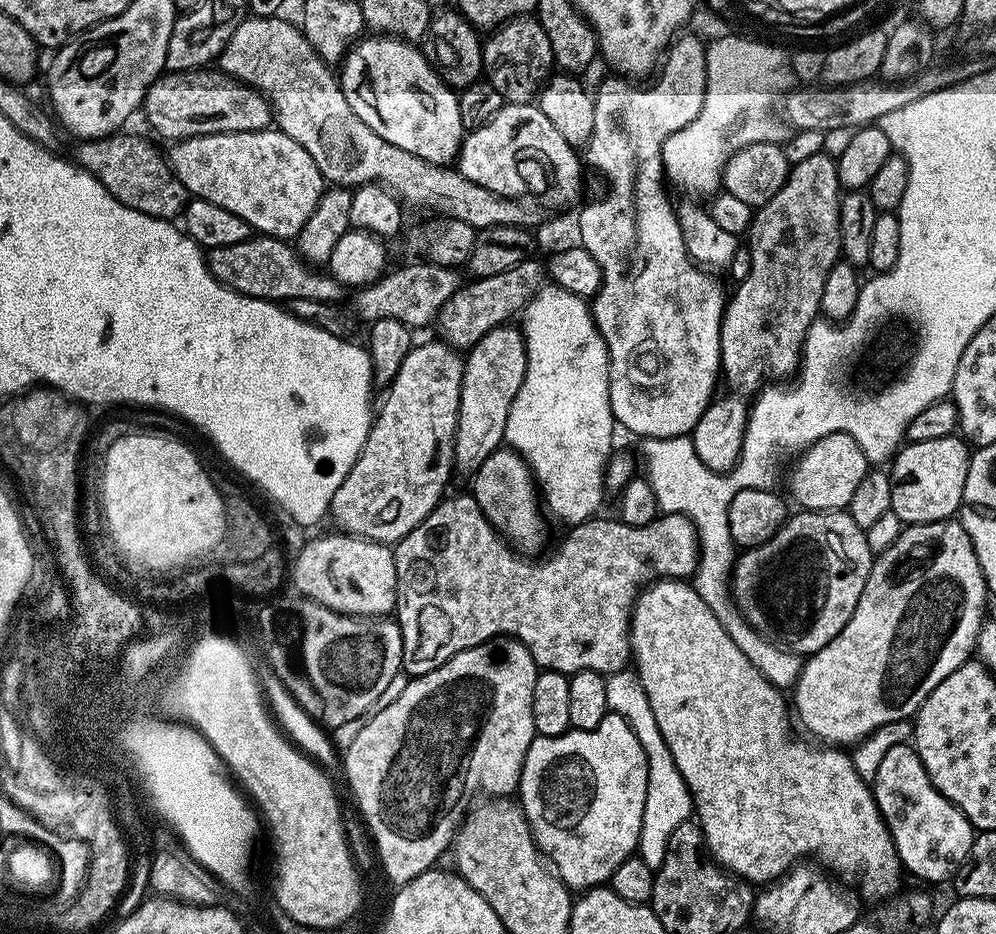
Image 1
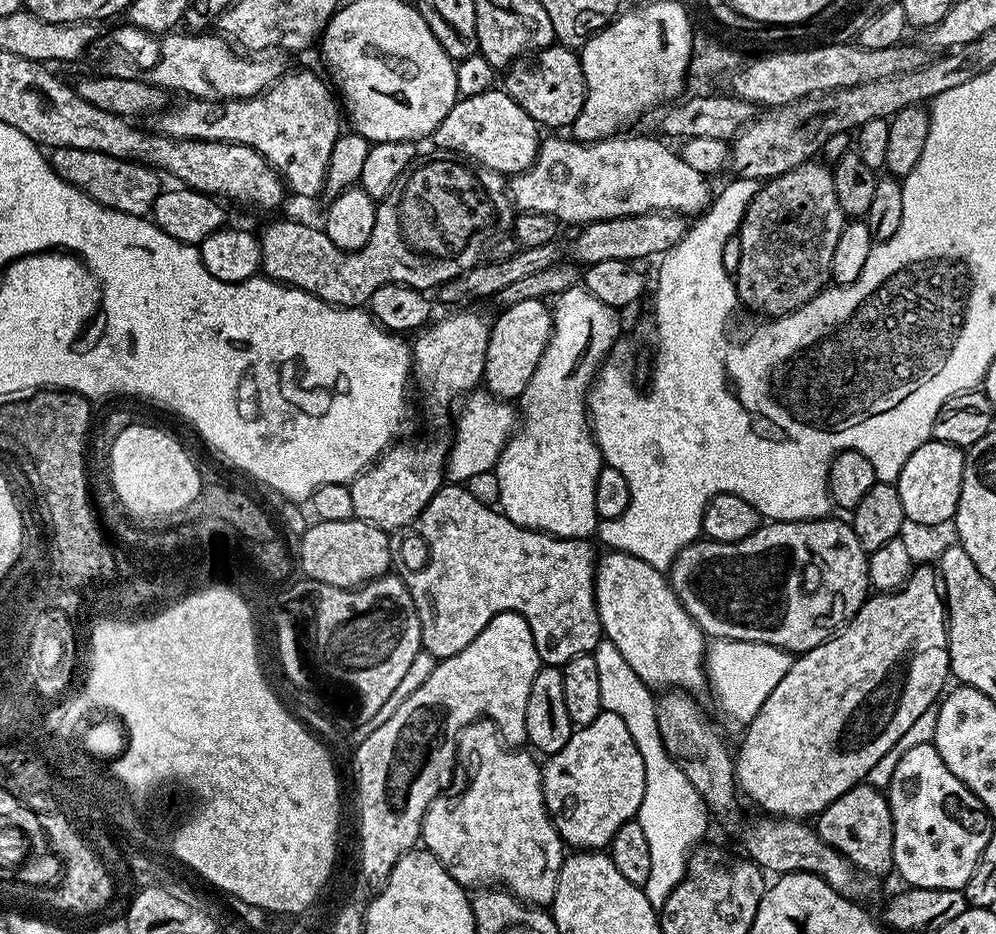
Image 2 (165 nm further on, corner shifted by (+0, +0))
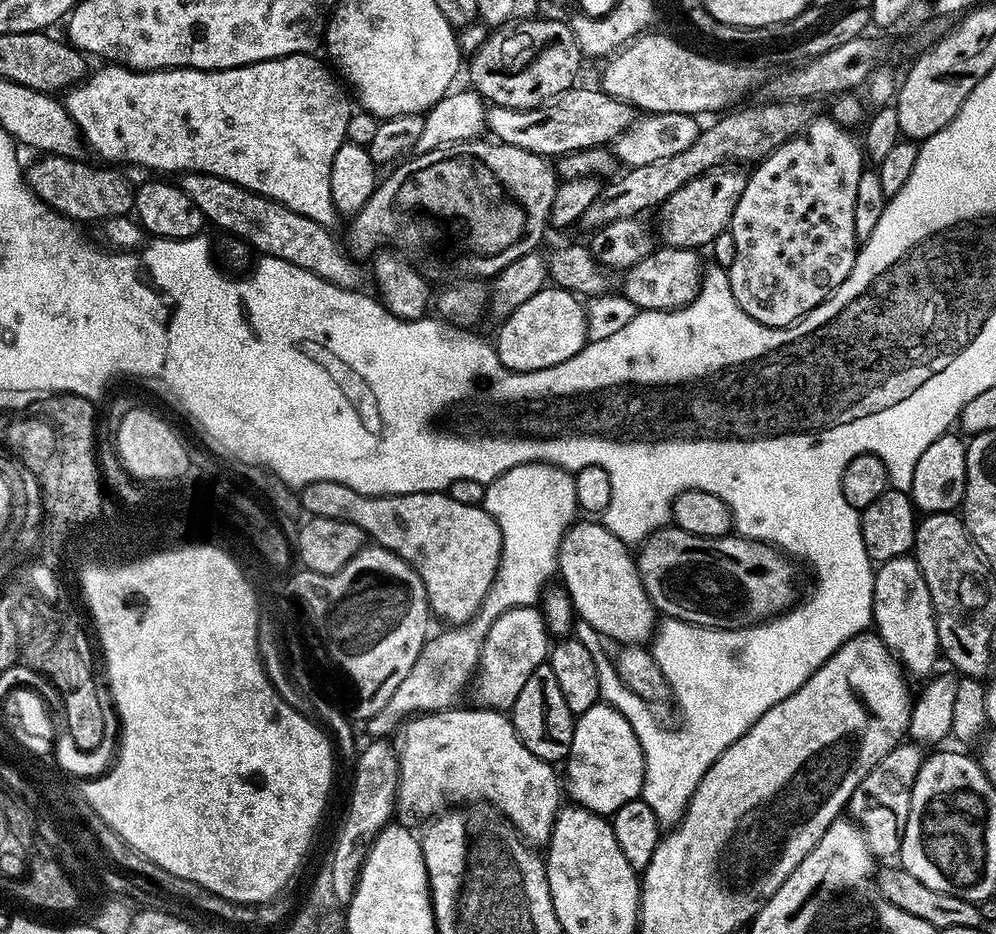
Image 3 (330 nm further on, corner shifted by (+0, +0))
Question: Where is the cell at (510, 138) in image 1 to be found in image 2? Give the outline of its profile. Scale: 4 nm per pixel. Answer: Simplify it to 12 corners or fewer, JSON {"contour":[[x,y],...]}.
{"contour":[[503,90],[457,99],[430,140],[501,174],[542,143]]}

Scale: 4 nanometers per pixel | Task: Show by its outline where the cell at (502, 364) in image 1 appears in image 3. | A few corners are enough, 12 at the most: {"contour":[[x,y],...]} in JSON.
{"contour":[[545,286],[499,325],[515,372],[546,370],[588,343],[576,293]]}

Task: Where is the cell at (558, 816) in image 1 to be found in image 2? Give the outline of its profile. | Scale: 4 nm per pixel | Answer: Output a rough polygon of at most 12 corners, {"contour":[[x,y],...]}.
{"contour":[[602,710],[543,761],[569,849],[607,849],[637,819],[642,754]]}

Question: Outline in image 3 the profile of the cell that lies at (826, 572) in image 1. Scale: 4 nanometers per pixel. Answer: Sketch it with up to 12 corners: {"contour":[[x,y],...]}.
{"contour":[[675,526],[640,581],[665,617],[748,628],[793,607],[779,548]]}

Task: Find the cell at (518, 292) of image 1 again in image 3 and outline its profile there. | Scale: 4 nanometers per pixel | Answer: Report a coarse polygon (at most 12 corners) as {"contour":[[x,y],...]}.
{"contour":[[721,166],[658,209],[669,248],[707,249],[729,231],[747,175]]}

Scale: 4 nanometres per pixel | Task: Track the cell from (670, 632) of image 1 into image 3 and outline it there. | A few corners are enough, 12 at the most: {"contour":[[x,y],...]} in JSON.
{"contour":[[573,523],[558,576],[573,613],[617,645],[653,639],[636,556],[603,523]]}

